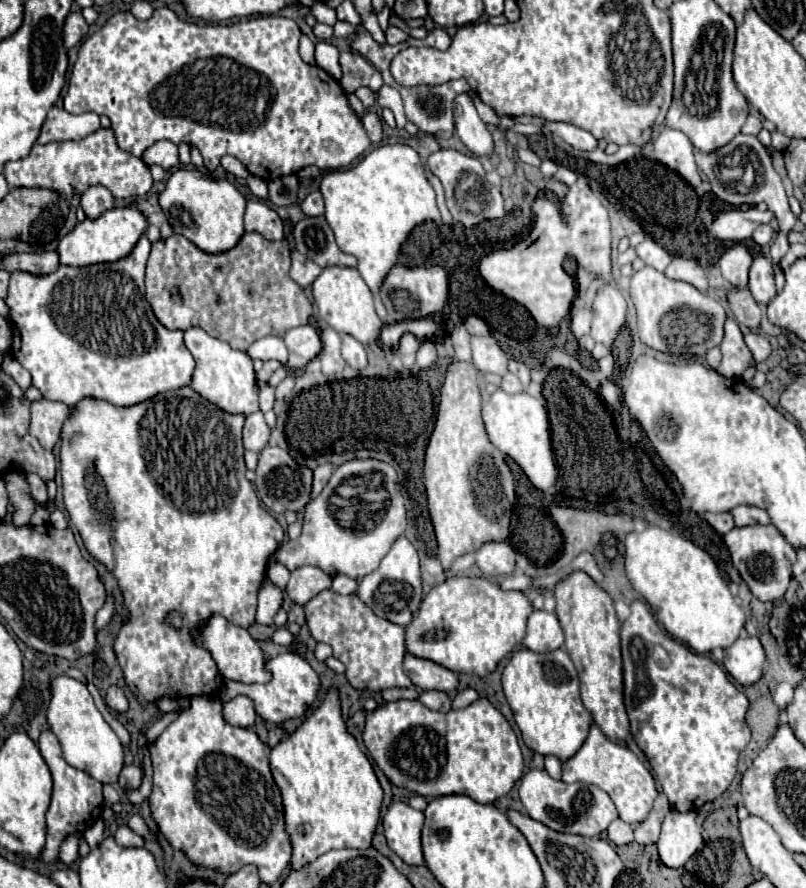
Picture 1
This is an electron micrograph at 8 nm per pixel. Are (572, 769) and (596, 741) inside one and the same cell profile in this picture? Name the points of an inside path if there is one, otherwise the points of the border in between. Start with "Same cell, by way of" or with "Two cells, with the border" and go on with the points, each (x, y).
Same cell, by way of (582, 755)

